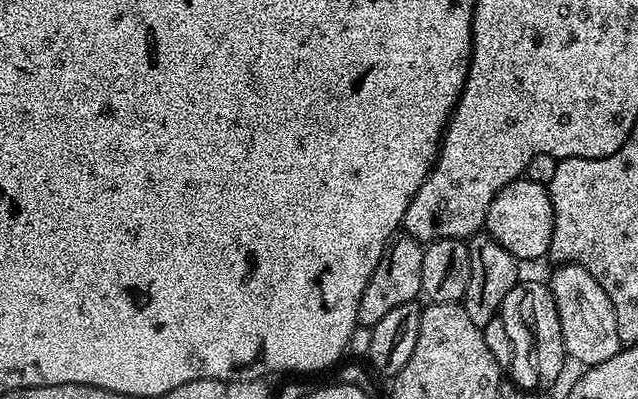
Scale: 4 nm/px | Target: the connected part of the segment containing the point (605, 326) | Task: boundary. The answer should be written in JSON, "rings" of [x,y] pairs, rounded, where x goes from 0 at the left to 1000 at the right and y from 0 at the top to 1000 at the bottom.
{"rings":[[[879,659],[862,699],[868,767],[875,767],[875,807],[881,807],[881,857],[892,905],[926,917],[962,897],[975,870],[969,847],[969,797],[950,727],[937,717],[931,687],[904,662]]]}

